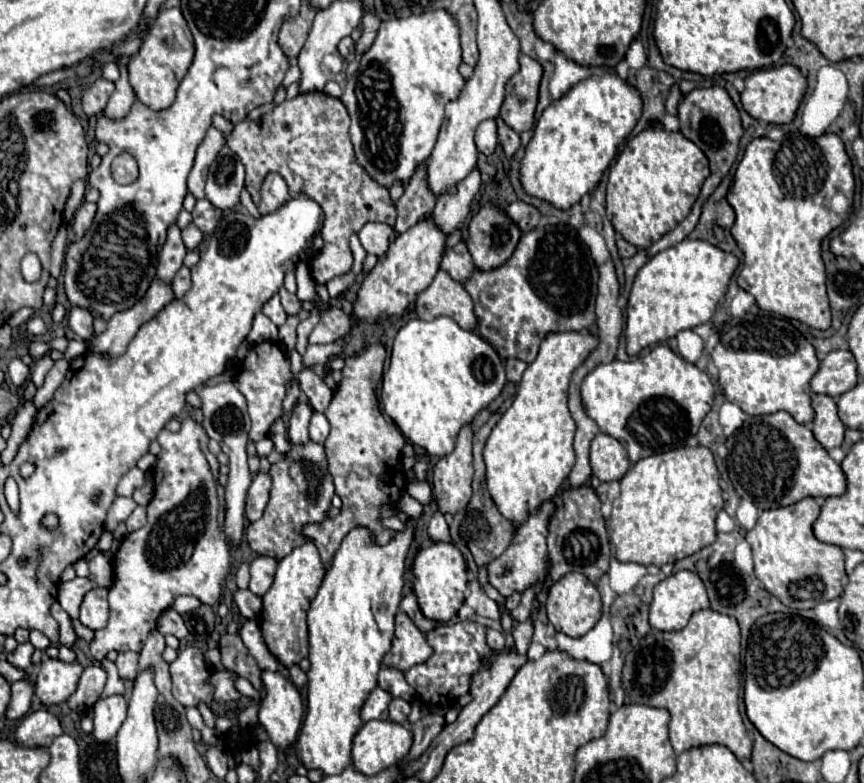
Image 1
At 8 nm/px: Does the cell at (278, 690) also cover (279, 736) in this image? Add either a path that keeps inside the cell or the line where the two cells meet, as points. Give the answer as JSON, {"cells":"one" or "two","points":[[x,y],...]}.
{"cells":"one","points":[[288,733]]}

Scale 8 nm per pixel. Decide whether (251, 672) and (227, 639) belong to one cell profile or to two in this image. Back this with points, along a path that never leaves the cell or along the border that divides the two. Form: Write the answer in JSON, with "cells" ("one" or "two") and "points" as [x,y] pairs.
{"cells":"one","points":[[245,670],[240,657]]}

